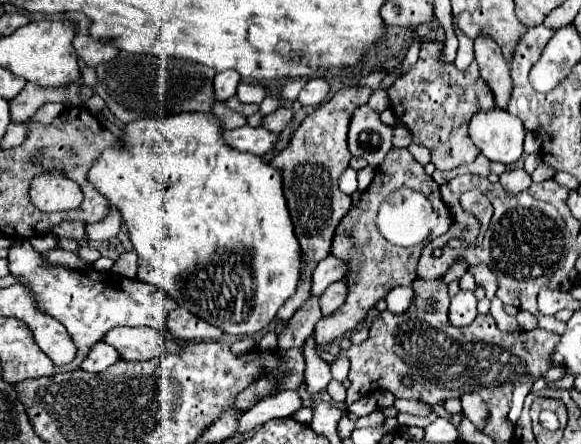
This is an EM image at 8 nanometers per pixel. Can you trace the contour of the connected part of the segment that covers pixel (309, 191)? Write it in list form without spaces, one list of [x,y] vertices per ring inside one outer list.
[[[342,89],[338,91],[330,101],[316,107],[314,113],[310,113],[296,131],[292,131],[290,141],[286,149],[278,151],[270,165],[282,171],[282,185],[284,185],[284,197],[292,215],[294,233],[302,247],[302,271],[296,293],[280,307],[276,313],[276,321],[288,323],[292,315],[306,303],[312,291],[312,271],[324,257],[330,255],[334,231],[340,223],[340,219],[350,209],[350,195],[342,193],[338,189],[340,175],[348,169],[348,163],[352,159],[346,143],[348,123],[356,107],[364,105],[370,97],[370,89]]]

